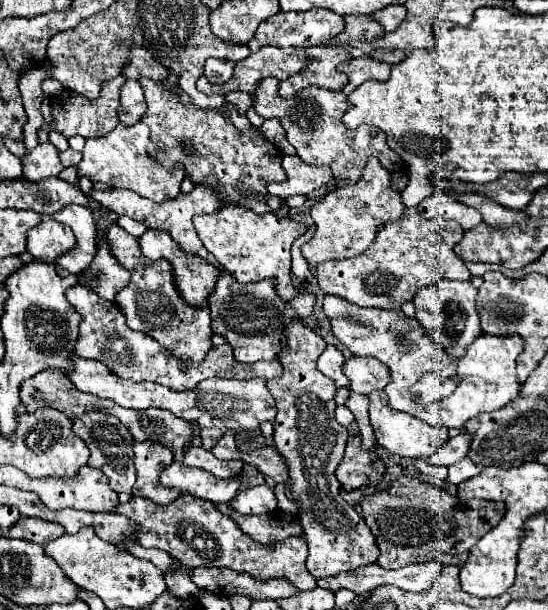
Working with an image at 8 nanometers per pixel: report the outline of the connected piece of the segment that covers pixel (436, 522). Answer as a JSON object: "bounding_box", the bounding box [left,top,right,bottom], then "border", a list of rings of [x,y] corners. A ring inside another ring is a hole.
{"bounding_box":[361,476,505,570],"border":[[[401,476],[387,492],[365,496],[361,500],[361,510],[377,538],[381,550],[379,566],[385,570],[441,560],[443,556],[469,554],[469,550],[505,516],[505,506],[501,502],[461,500],[455,494],[447,494],[411,476]]]}

